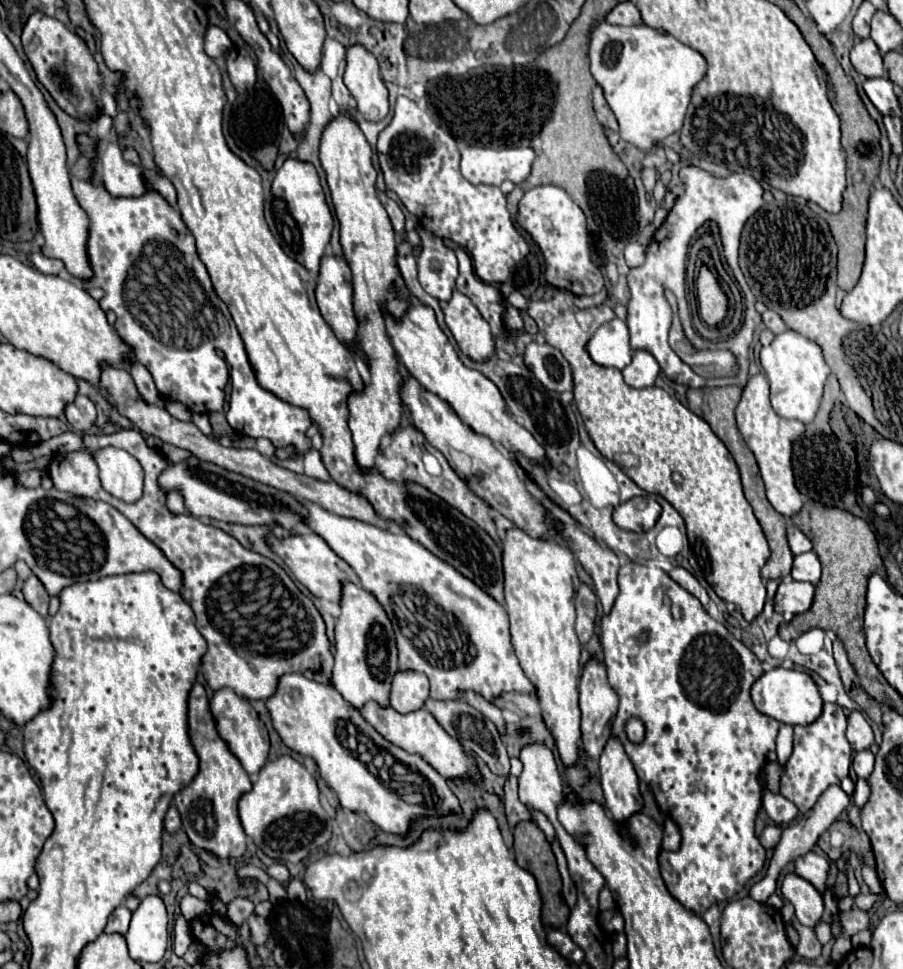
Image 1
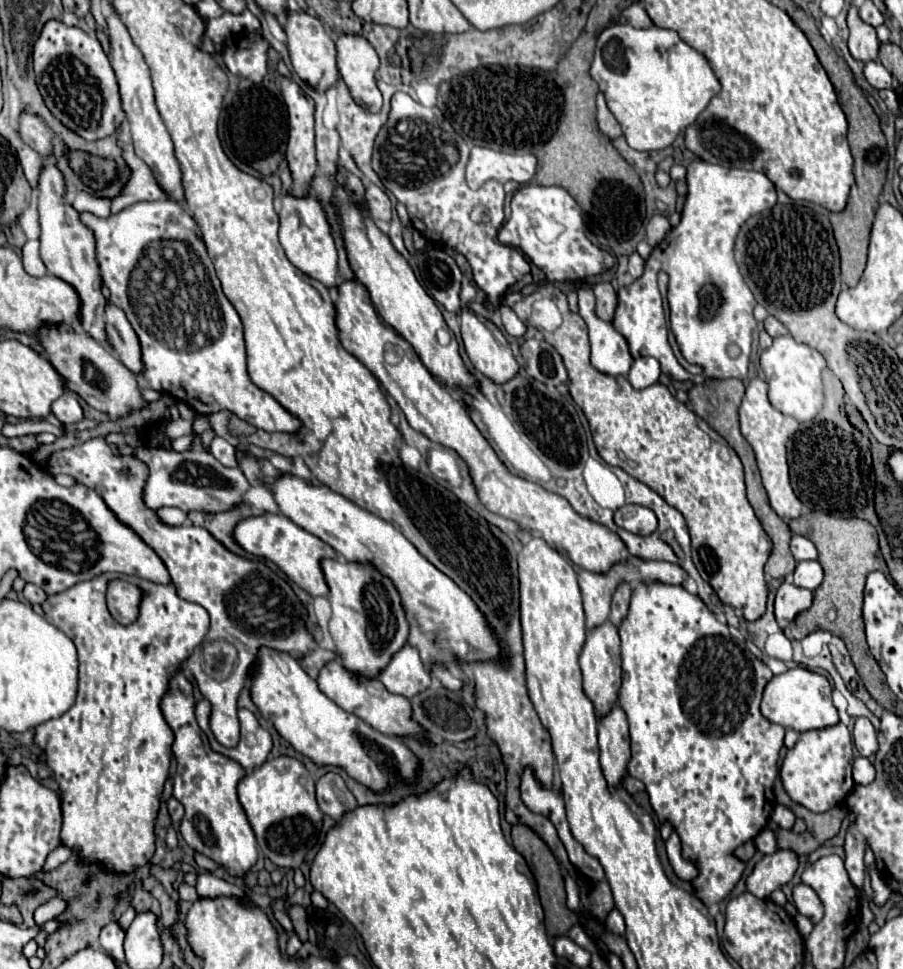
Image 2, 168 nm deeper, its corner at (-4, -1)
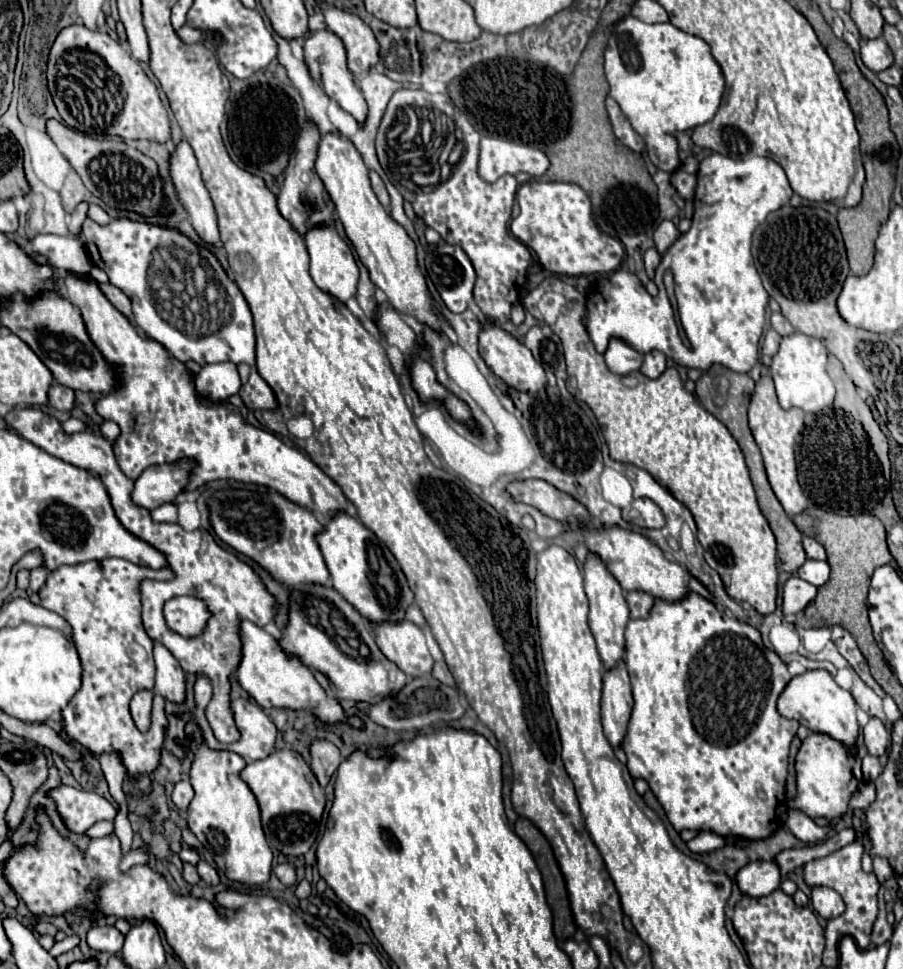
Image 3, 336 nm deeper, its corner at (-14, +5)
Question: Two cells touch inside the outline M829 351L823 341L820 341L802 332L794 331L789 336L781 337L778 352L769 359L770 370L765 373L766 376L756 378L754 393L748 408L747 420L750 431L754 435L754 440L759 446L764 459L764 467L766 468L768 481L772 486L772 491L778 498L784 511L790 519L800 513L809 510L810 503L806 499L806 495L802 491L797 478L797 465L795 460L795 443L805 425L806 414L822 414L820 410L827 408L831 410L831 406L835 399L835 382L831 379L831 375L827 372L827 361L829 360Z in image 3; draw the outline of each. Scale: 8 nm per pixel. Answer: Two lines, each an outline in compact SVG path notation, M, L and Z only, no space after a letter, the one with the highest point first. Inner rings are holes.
M794 331L789 336L781 337L778 352L769 359L770 370L778 403L786 410L790 408L800 408L806 414L822 414L820 410L831 406L835 399L835 382L827 372L827 361L829 360L829 351L823 341L820 341L802 332Z
M771 374L756 378L754 393L748 408L747 420L750 431L754 435L754 440L759 446L764 459L768 481L772 486L772 491L778 498L784 511L790 519L800 513L809 510L810 503L802 491L797 478L797 465L795 460L795 443L805 425L806 413L800 408L790 408L786 410L780 406L777 400L774 380Z

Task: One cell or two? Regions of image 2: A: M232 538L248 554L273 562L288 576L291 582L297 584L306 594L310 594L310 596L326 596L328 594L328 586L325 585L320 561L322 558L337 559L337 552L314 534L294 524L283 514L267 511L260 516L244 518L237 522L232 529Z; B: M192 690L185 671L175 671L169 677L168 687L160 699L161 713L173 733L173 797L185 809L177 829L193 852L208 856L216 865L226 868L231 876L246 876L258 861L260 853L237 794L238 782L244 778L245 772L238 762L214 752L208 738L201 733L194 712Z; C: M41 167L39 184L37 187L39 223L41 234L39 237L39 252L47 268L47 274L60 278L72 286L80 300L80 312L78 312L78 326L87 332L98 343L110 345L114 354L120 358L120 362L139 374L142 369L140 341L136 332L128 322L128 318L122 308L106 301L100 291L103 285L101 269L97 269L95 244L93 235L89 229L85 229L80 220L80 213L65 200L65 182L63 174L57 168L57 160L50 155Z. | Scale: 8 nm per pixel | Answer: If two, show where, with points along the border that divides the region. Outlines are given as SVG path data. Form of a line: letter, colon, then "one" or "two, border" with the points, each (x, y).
A: one
B: one
C: two, border (107, 301), (104, 306), (106, 343)

